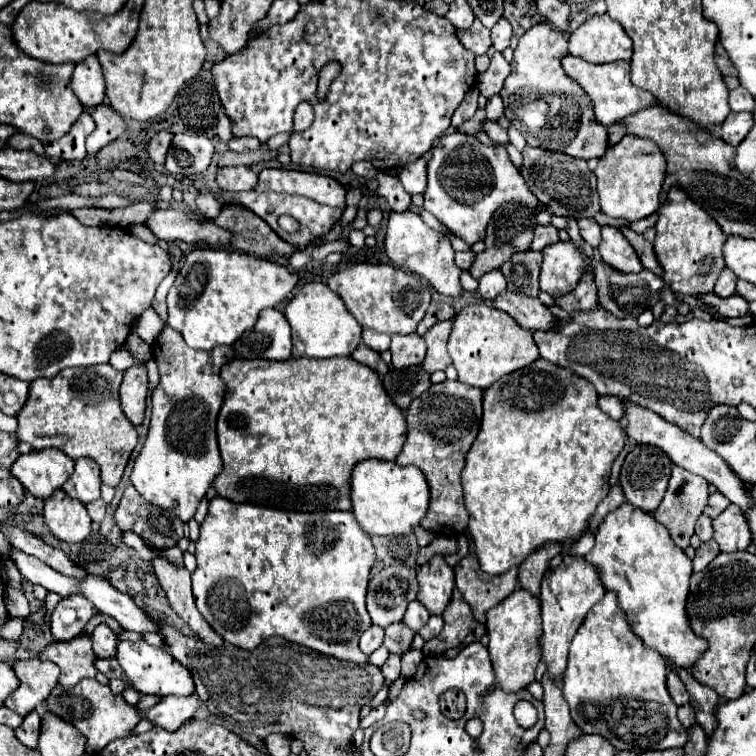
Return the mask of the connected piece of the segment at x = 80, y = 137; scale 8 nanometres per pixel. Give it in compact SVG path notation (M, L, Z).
M84 112L70 128L70 132L66 136L62 136L60 140L48 142L44 144L46 148L46 156L54 158L54 160L82 160L86 158L86 136L94 130L94 120L88 112Z

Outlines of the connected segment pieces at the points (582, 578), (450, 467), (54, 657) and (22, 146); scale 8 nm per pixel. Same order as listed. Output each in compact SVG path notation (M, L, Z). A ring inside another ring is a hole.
M564 556L562 564L556 568L550 568L542 580L542 590L540 590L540 600L542 600L542 624L544 624L544 636L540 640L542 648L542 662L546 662L548 674L556 682L556 686L562 686L558 678L564 674L566 660L568 660L568 648L570 642L580 628L584 616L588 610L602 600L606 590L602 588L598 570L586 562L584 556Z
M444 380L430 386L432 392L418 396L406 410L408 440L398 454L400 466L418 466L430 484L430 508L420 522L422 528L436 534L460 536L466 530L470 514L464 506L464 492L460 484L460 472L464 468L464 456L468 454L482 420L482 390L462 382Z
M80 634L70 642L52 642L42 652L42 660L50 660L60 668L60 684L66 688L98 674L92 640L86 634Z
M16 132L14 136L10 136L8 148L14 148L14 150L34 150L34 152L38 152L38 154L44 152L40 140L32 138L32 136L26 136L26 134L22 134L22 132Z

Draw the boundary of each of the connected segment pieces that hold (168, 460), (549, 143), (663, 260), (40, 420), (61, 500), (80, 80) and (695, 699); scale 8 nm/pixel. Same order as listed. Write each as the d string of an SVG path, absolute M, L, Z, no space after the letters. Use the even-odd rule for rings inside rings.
M166 326L152 354L160 368L160 382L152 392L152 422L130 480L146 502L172 510L180 520L188 522L214 478L222 472L216 418L226 386L220 378L220 368L230 362L236 352L234 346L212 348L210 352L192 350L180 332Z
M540 22L532 26L518 42L512 60L512 74L506 78L504 88L500 92L504 100L504 116L526 136L530 146L544 146L548 150L558 150L576 158L598 158L608 148L608 130L606 126L594 120L594 108L590 104L590 96L580 88L574 78L566 76L562 68L562 56L568 56L568 40L562 32L554 30L550 24ZM538 98L558 98L558 124L548 120L546 124L538 124L534 132L526 132L528 124L520 118L520 108L536 102Z
M672 186L668 192L666 204L660 208L660 218L656 222L656 240L654 250L660 266L664 268L664 280L678 294L700 294L712 292L714 284L724 268L722 246L726 234L718 228L716 220L704 210L698 208L678 186Z
M96 364L96 366L90 366L90 368L66 368L66 370L58 372L58 376L54 376L54 378L32 380L28 400L22 406L22 410L16 414L16 418L18 418L18 430L16 430L18 438L22 442L32 444L36 450L40 450L40 444L34 444L34 436L46 436L48 444L42 442L42 448L60 448L64 454L68 454L74 460L88 456L88 458L98 462L102 484L118 486L122 472L128 464L128 458L130 458L130 454L136 446L136 438L138 438L134 424L130 424L126 420L126 416L120 408L118 388L122 384L122 376L124 376L124 372L114 370L110 364Z
M56 490L44 502L44 518L50 532L62 542L82 542L92 532L92 520L86 506L80 500L66 496L64 490Z
M94 54L76 64L72 74L72 90L86 110L92 110L104 102L104 76Z
M678 670L678 676L682 676L682 680L686 684L686 690L690 694L690 704L696 708L698 724L702 726L706 736L710 736L710 732L714 732L714 724L716 724L714 708L720 704L720 696L712 688L696 682L686 670Z

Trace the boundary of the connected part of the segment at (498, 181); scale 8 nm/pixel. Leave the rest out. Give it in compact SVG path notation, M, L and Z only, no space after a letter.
M462 132L442 136L436 142L428 164L428 188L422 208L434 214L458 238L468 244L484 240L492 214L510 200L522 202L528 208L536 208L538 204L504 146L484 146L476 136Z

